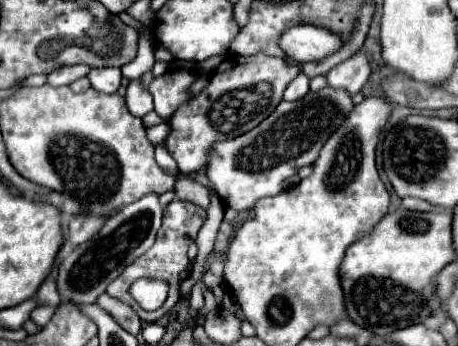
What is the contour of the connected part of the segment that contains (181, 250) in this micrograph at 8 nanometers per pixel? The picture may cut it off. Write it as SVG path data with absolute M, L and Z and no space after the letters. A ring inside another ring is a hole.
M179 199L171 201L171 203L165 207L163 225L161 225L161 229L159 229L159 233L157 233L155 245L153 245L143 257L139 257L139 259L135 259L131 265L127 265L127 267L123 269L123 273L121 273L113 283L109 283L107 293L109 293L111 297L115 297L115 299L119 299L119 301L125 301L127 305L131 305L131 307L135 309L135 313L141 317L141 321L147 321L147 323L153 323L153 321L157 321L159 317L163 317L165 313L169 313L171 307L173 307L173 305L179 301L179 297L181 297L181 289L179 289L179 285L181 285L181 281L183 281L181 275L187 271L187 267L189 267L189 263L191 263L189 257L187 257L189 241L191 241L191 237L197 235L197 231L201 229L203 223L205 223L205 209L201 209L199 205L193 205L193 203L189 203L189 201L179 201ZM139 277L155 277L155 279L163 279L163 281L169 283L169 297L167 297L167 301L165 301L165 305L161 305L157 311L145 311L145 309L141 309L139 303L129 295L131 283L133 283L135 279L139 279Z

